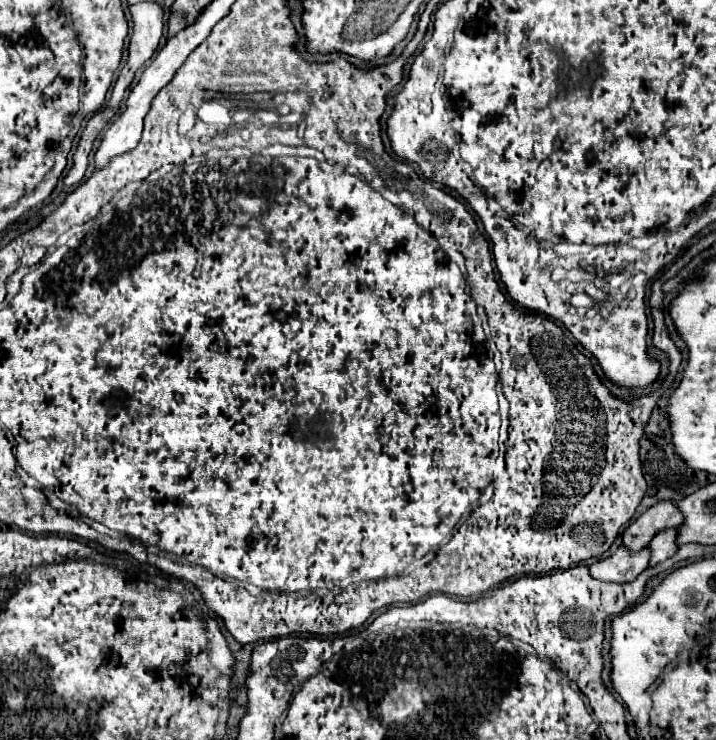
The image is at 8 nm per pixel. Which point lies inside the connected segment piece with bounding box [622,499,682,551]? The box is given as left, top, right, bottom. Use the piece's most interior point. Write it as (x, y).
(665, 513)

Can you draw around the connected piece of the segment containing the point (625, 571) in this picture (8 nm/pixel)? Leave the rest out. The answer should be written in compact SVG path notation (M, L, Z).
M620 545L610 557L596 561L590 565L590 575L600 581L634 581L650 563L650 547L630 553L624 545Z

